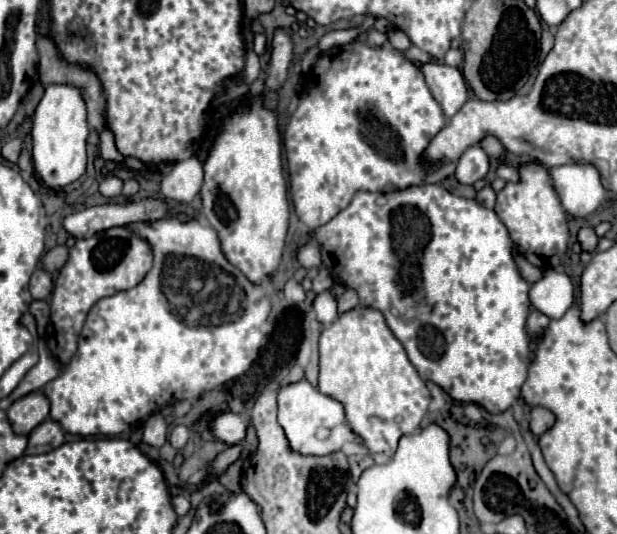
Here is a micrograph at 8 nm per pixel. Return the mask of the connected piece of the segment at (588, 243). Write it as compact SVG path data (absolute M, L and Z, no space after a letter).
M581 227L581 231L579 231L577 239L579 239L579 243L581 243L583 251L587 251L587 253L595 253L597 243L599 243L599 237L595 235L595 231L593 231L591 227Z

